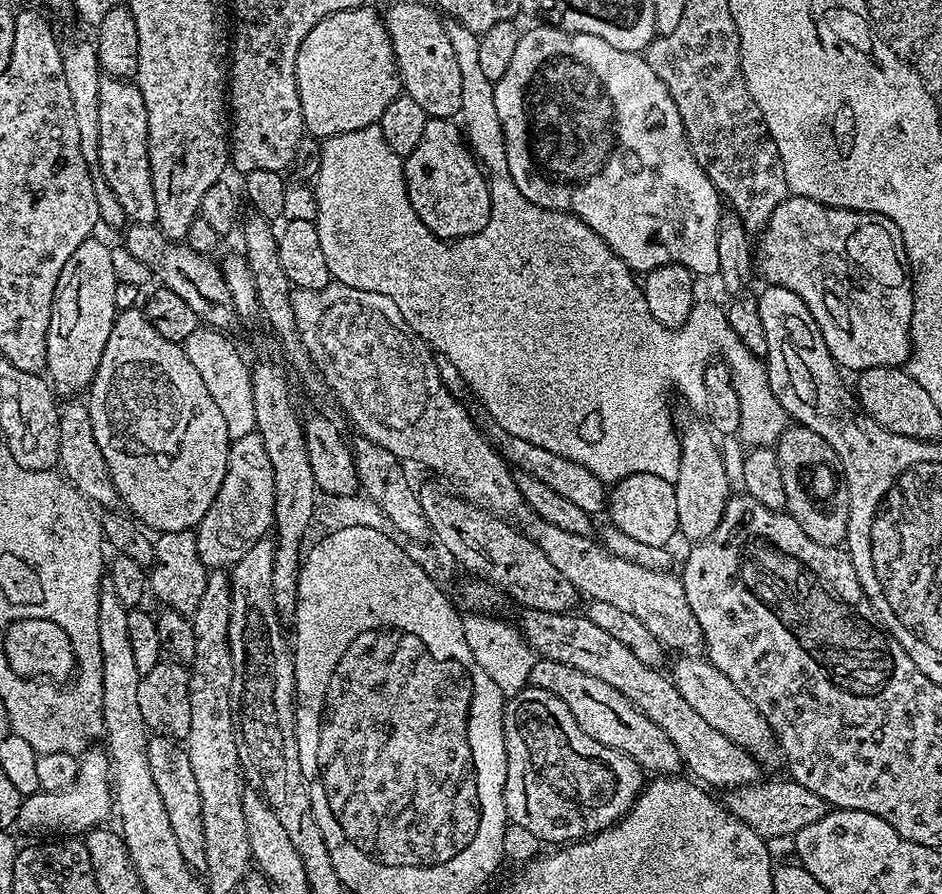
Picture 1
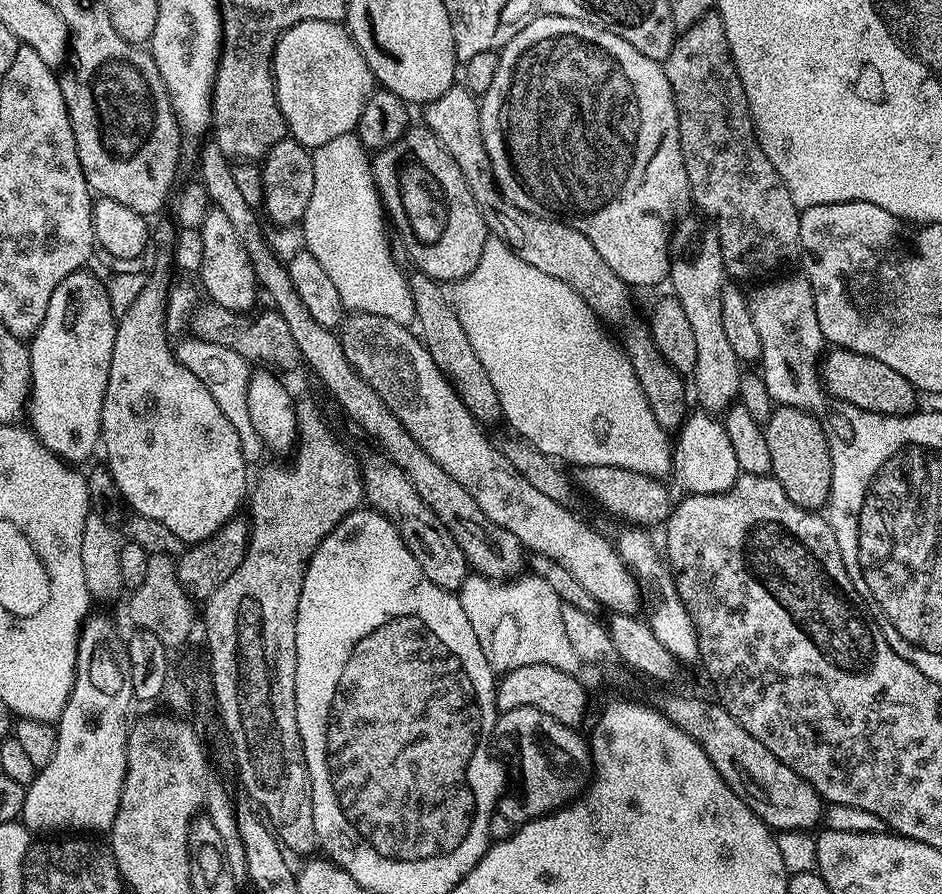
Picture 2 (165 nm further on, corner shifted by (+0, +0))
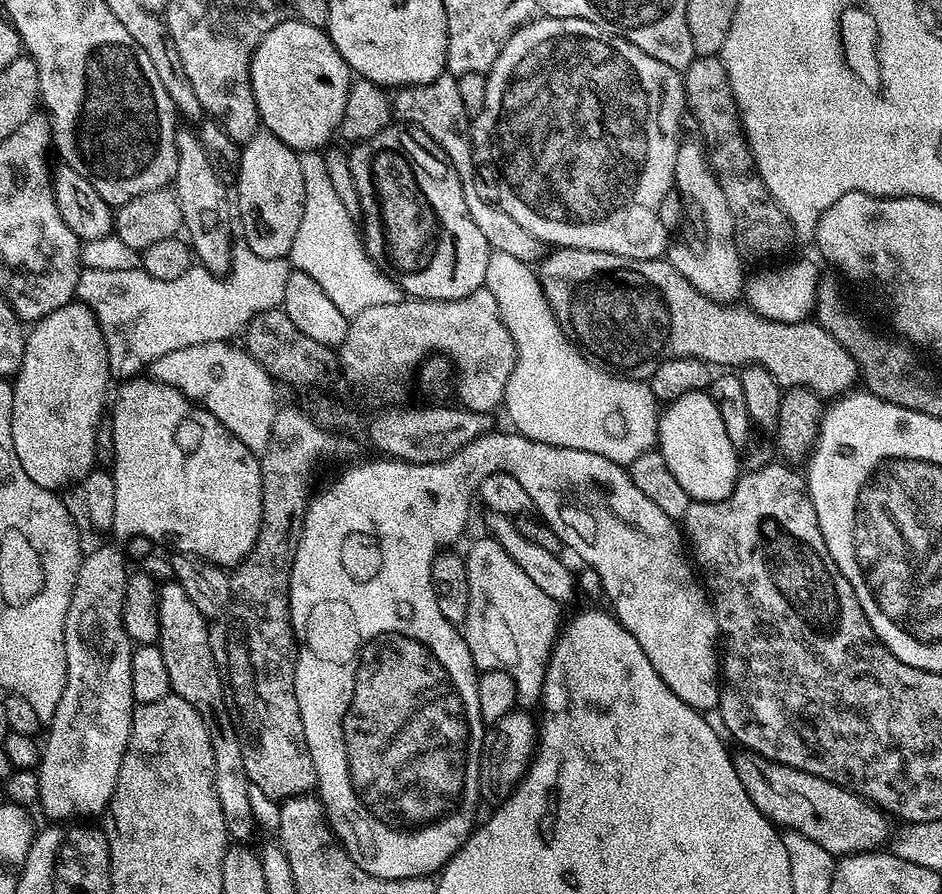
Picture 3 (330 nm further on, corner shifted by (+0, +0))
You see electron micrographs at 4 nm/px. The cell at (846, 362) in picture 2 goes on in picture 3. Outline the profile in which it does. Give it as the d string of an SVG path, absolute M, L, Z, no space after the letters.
M558 248L549 251L539 261L538 277L550 310L568 339L593 364L625 380L647 381L658 366L674 358L703 360L709 366L747 366L760 364L780 383L781 389L809 388L821 398L839 398L858 384L854 358L821 324L811 319L798 322L778 322L762 318L753 308L740 302L721 302L706 298L667 258L643 260L622 258L618 254Z

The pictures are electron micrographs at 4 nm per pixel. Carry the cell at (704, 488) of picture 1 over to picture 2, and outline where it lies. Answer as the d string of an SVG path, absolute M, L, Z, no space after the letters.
M453 86L442 94L442 98L434 98L424 109L423 127L431 130L442 142L446 154L458 162L458 170L462 170L462 178L466 178L466 186L470 186L470 194L474 194L474 202L488 224L488 231L495 239L504 240L508 248L522 262L530 262L534 270L542 270L542 274L550 274L550 278L558 278L558 282L566 282L587 302L593 312L605 325L621 324L624 327L624 344L622 351L632 364L634 374L638 378L638 386L646 394L646 402L658 422L665 430L676 430L690 412L688 400L684 397L685 377L674 370L666 358L654 346L654 338L647 327L632 320L632 300L628 297L629 285L625 284L610 266L606 266L606 258L594 250L594 242L586 238L586 234L578 234L570 226L557 220L538 218L534 214L526 214L526 210L518 210L500 193L496 179L490 166L490 154L486 154L486 142L482 142L482 126L480 125L480 106L477 97L463 86Z

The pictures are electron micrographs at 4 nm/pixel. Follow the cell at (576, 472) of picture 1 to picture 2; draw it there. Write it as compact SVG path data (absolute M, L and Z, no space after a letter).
M585 464L575 469L575 483L581 484L606 511L632 526L663 525L674 507L674 499L668 493L665 481L658 476L640 474L638 470L626 470L622 466L598 466Z

